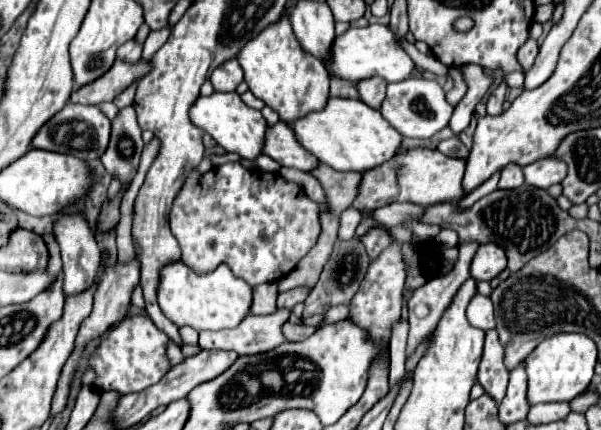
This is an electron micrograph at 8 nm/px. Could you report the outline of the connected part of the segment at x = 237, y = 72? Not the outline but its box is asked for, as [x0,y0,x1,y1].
[211,58,243,92]

